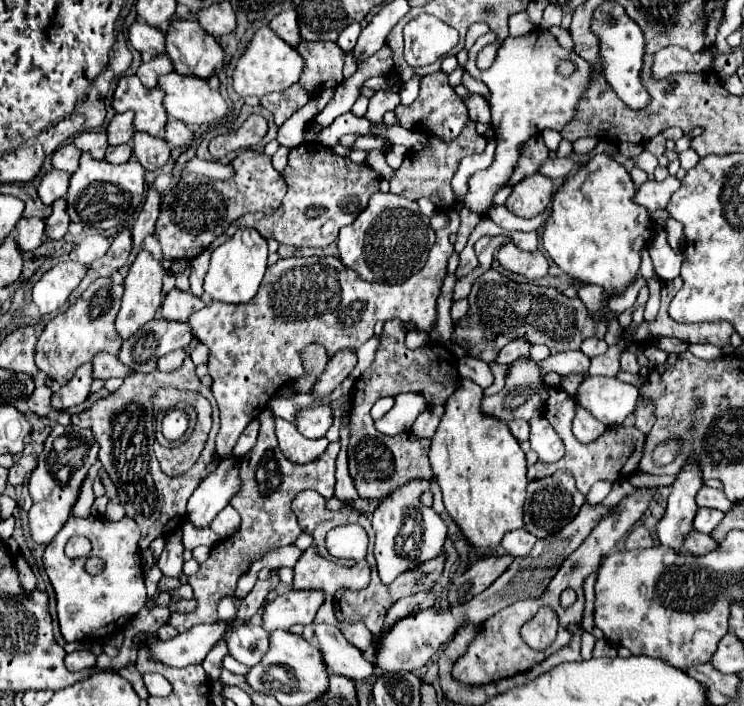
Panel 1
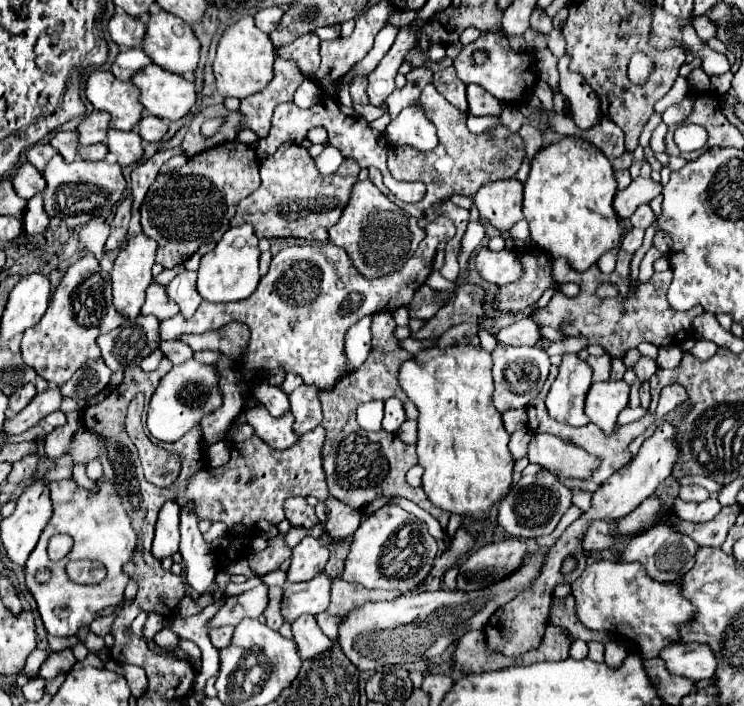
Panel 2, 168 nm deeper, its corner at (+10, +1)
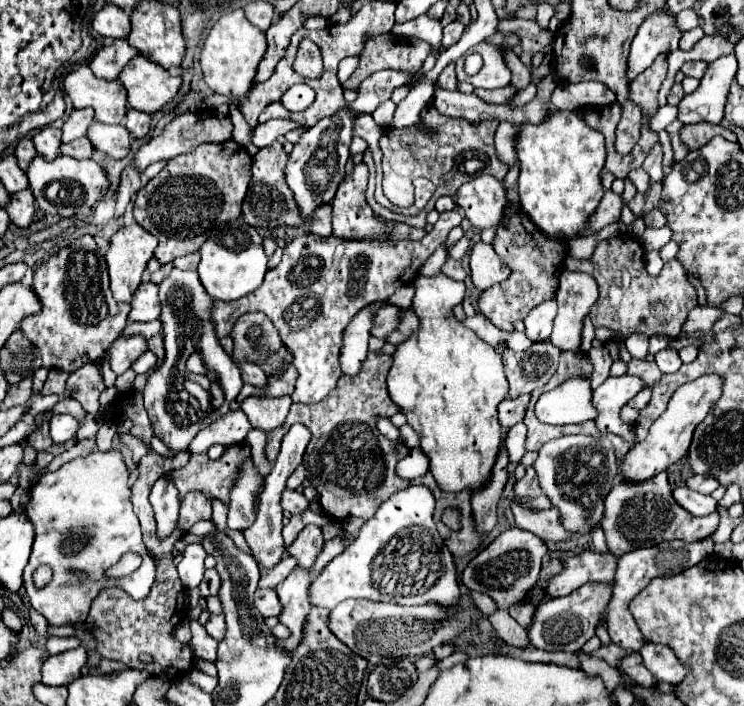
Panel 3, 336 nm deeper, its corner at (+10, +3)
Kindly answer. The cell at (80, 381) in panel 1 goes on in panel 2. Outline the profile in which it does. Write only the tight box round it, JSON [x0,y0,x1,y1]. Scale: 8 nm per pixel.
[3,388,61,436]

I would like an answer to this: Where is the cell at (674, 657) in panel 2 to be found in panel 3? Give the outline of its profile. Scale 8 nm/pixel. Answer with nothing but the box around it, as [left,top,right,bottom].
[641,642,689,684]

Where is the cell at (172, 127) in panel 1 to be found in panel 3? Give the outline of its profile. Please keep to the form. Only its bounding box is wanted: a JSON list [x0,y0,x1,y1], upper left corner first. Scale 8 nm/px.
[125,108,151,138]

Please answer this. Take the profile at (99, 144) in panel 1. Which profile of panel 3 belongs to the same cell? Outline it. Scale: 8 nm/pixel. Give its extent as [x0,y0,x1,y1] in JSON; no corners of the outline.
[33,126,61,160]

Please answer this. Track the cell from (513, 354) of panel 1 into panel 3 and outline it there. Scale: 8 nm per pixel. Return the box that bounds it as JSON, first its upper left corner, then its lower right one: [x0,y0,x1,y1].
[523,300,557,342]

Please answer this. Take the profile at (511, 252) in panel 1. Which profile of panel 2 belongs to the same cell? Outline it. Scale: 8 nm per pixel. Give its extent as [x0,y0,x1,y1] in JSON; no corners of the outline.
[475,248,521,286]

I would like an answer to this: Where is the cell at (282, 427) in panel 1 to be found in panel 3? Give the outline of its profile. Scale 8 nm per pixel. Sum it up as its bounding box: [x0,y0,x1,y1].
[241,396,291,432]

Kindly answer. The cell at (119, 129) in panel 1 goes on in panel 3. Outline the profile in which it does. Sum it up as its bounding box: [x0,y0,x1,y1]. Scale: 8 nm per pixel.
[63,108,93,144]

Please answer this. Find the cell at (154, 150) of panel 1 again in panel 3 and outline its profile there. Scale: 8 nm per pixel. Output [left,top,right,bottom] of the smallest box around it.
[87,122,131,160]

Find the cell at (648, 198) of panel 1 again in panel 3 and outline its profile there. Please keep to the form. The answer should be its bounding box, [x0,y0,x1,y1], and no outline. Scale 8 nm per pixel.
[585,190,623,234]

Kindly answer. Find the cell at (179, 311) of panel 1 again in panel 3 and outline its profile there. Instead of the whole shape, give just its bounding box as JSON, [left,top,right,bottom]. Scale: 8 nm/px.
[129,282,161,322]

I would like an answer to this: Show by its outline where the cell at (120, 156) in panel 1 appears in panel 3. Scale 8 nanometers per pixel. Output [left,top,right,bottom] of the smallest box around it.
[61,138,93,158]

